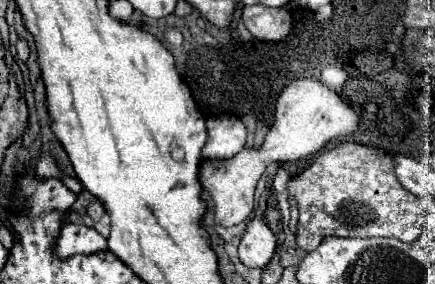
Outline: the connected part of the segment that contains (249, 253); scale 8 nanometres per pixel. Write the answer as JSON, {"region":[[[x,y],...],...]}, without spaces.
{"region":[[[260,206],[250,222],[248,230],[238,246],[240,262],[248,268],[264,268],[276,250],[276,236],[264,222],[264,206]]]}

